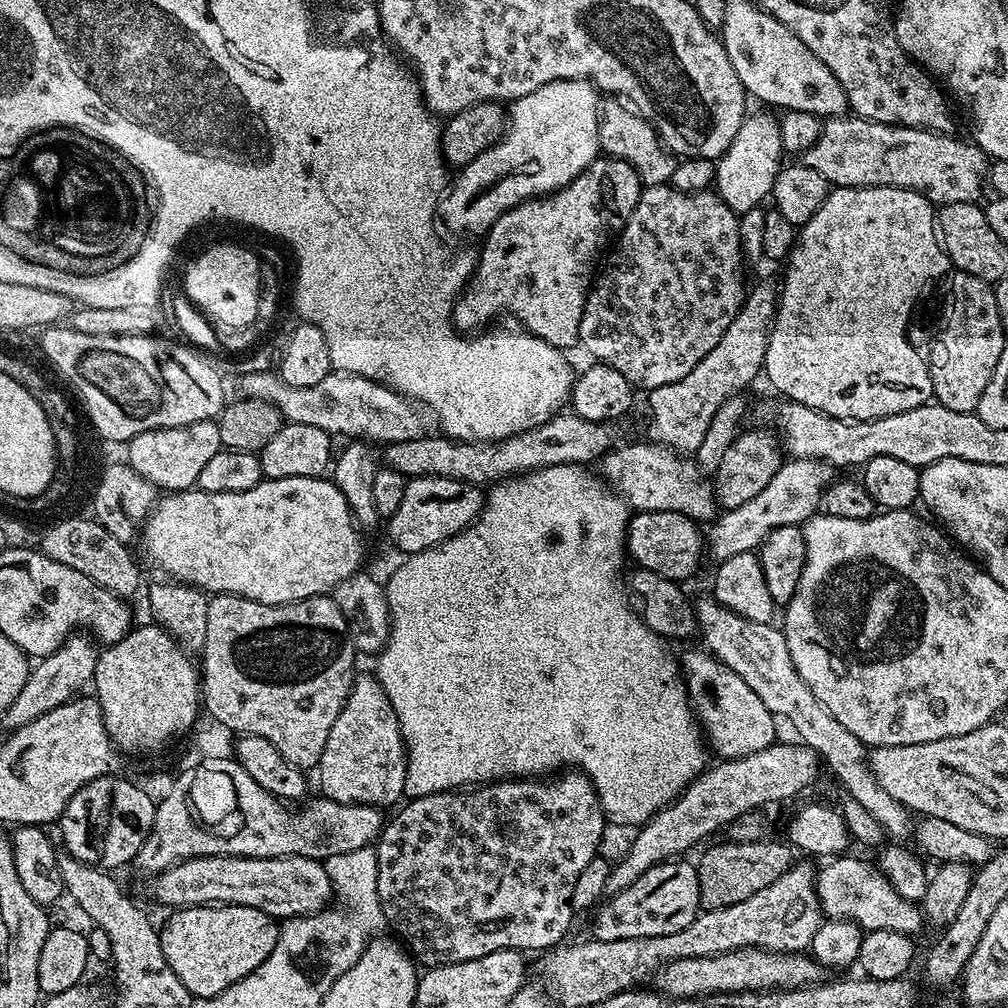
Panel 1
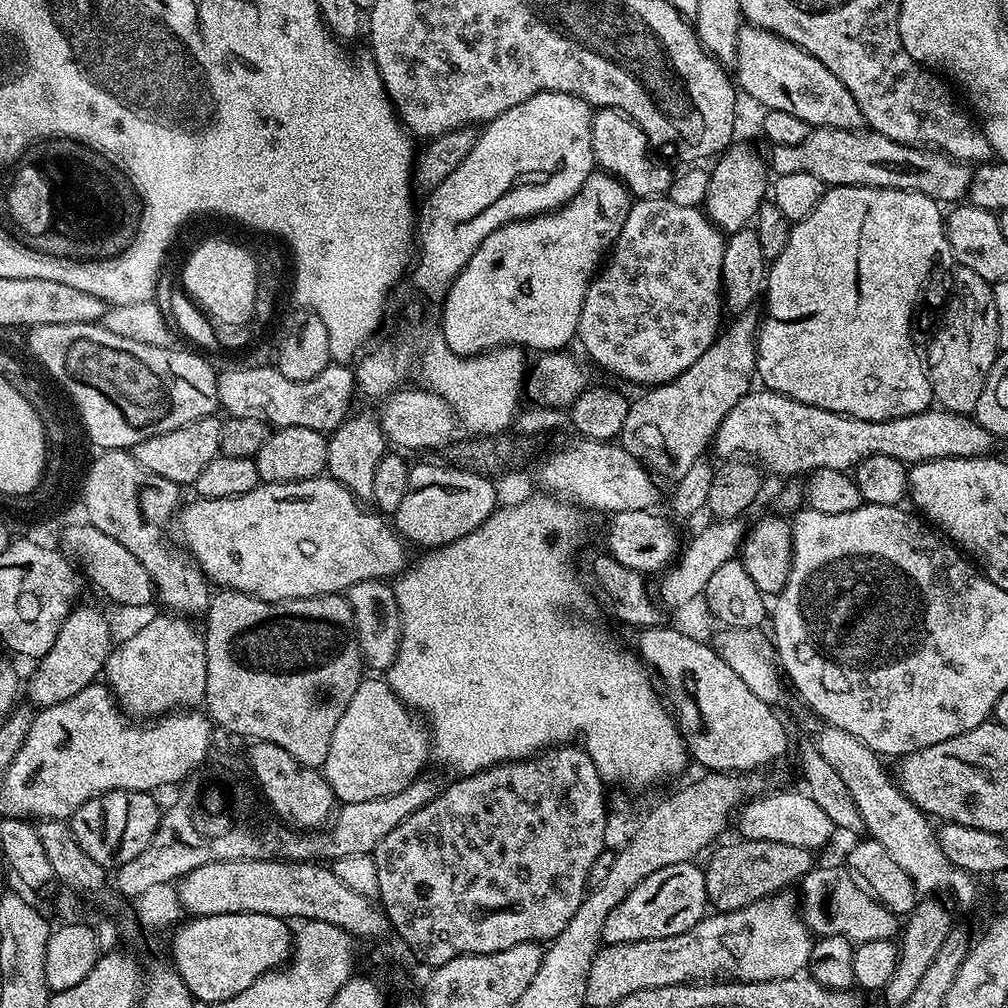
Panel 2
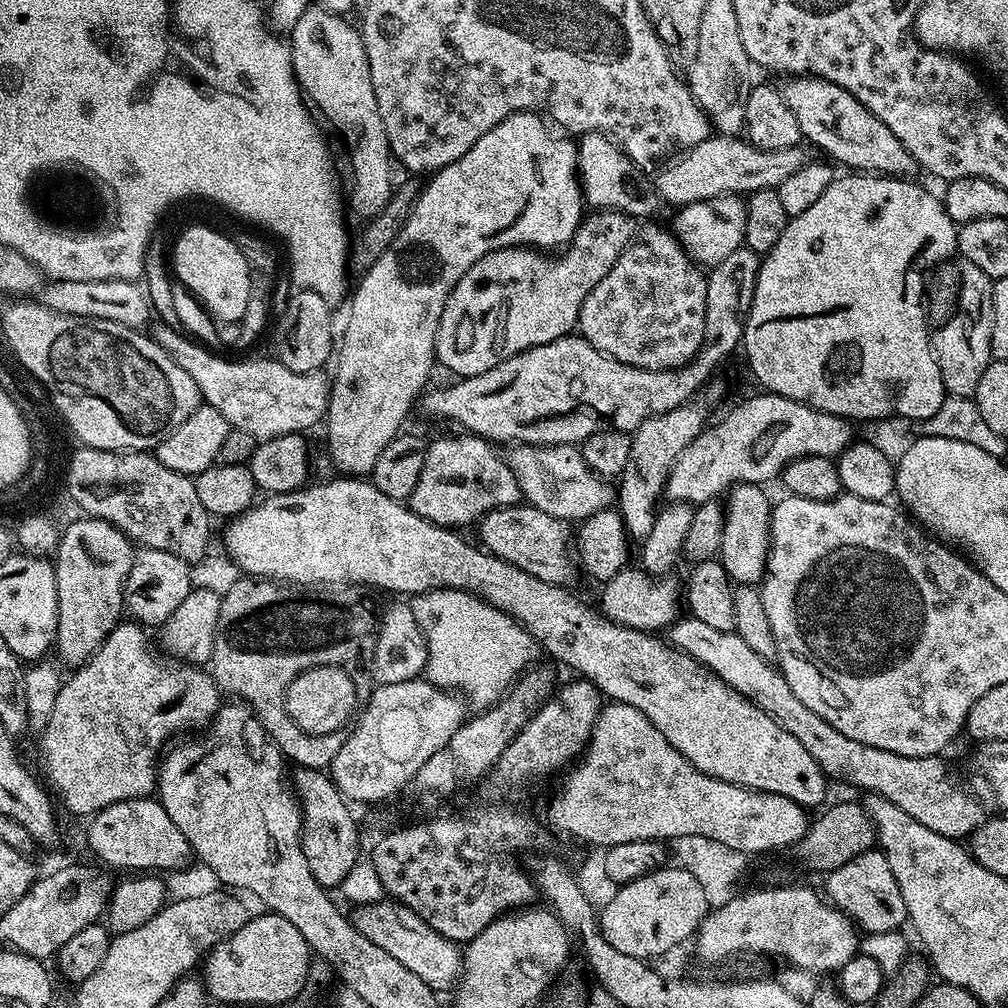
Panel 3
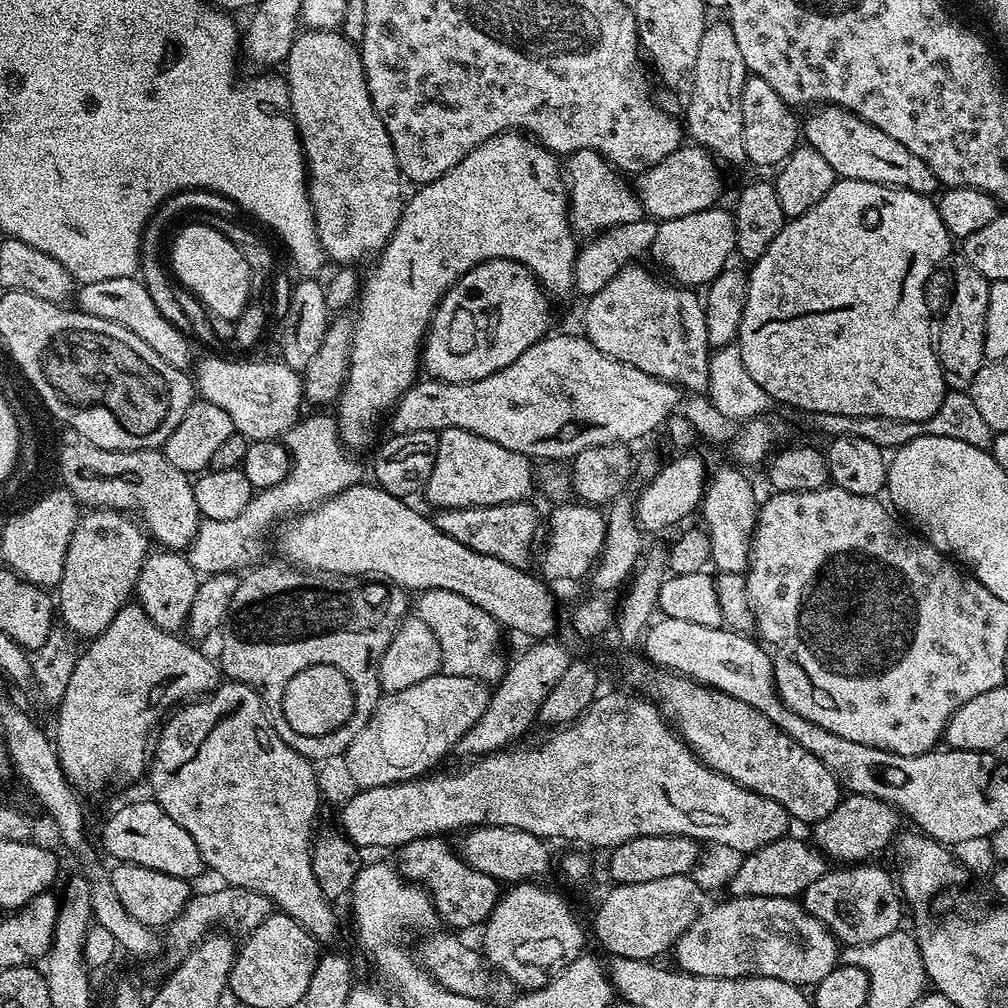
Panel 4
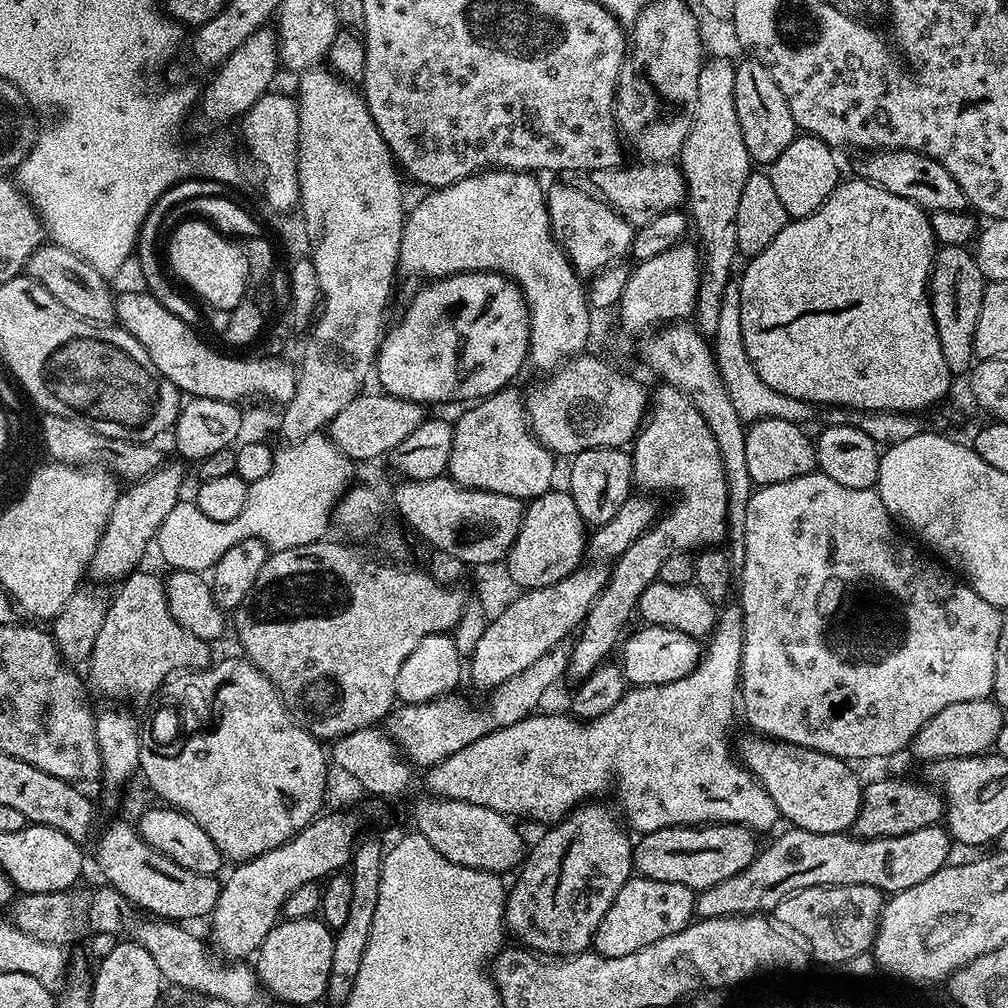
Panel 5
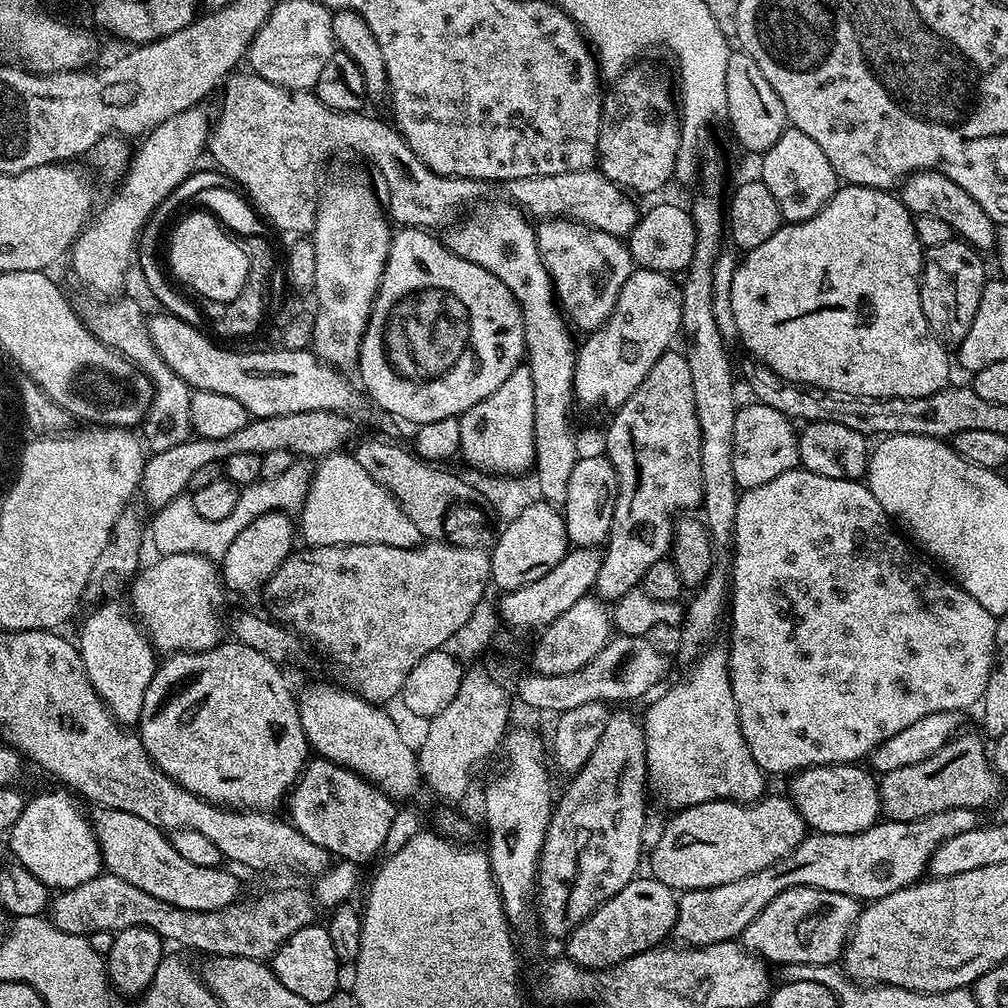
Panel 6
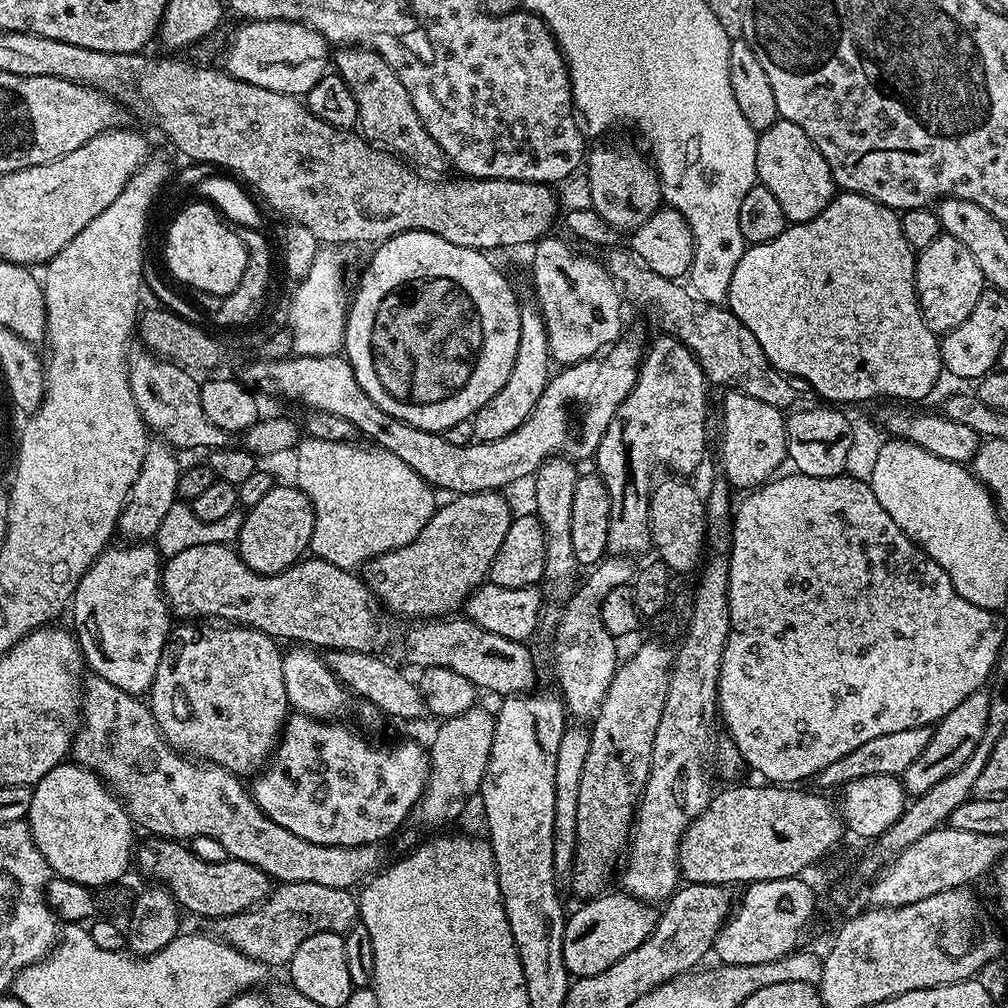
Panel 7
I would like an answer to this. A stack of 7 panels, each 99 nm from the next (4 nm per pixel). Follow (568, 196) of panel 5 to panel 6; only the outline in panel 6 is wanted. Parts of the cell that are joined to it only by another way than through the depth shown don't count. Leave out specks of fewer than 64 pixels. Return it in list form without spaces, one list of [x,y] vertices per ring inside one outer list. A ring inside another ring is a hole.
[[[544,218],[535,225],[542,262],[552,276],[558,303],[573,329],[587,334],[608,321],[626,278],[634,271],[632,251],[621,237],[567,218]]]

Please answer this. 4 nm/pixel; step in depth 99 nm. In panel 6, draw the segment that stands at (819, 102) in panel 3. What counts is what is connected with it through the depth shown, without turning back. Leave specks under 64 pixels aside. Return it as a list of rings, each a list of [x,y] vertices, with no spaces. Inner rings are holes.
[[[922,170],[921,172],[911,172],[905,176],[898,188],[900,201],[903,202],[913,217],[922,214],[931,214],[933,218],[942,218],[942,222],[947,222],[953,233],[966,244],[971,244],[977,252],[988,254],[996,247],[996,229],[998,227],[995,220],[958,186],[958,182],[950,182],[946,174],[935,172],[934,170]]]

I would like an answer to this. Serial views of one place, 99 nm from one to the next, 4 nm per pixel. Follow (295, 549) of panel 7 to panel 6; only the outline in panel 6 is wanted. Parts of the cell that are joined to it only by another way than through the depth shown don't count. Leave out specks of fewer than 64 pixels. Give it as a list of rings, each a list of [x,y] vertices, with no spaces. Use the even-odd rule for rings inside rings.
[[[267,512],[254,518],[254,522],[250,522],[250,526],[246,526],[246,530],[242,530],[242,534],[234,538],[234,542],[230,542],[230,550],[226,550],[219,565],[223,587],[229,593],[263,589],[264,583],[276,573],[278,566],[282,566],[287,556],[292,555],[294,551],[292,539],[297,539],[297,536],[298,532],[291,515]]]

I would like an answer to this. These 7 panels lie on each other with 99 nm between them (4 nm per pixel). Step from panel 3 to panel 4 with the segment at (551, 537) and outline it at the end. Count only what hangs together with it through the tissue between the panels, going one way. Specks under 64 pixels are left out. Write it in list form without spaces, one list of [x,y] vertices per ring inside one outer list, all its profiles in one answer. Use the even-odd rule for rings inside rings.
[[[515,500],[509,504],[499,504],[498,506],[474,506],[473,508],[442,508],[435,513],[434,519],[438,530],[442,530],[442,534],[450,534],[450,538],[462,542],[462,546],[470,546],[470,550],[474,550],[483,556],[490,558],[498,558],[498,562],[506,562],[515,568],[527,569],[528,563],[533,563],[534,552],[532,556],[532,547],[536,544],[536,531],[541,531],[542,516],[536,513],[536,508],[532,504],[528,504],[524,500]]]

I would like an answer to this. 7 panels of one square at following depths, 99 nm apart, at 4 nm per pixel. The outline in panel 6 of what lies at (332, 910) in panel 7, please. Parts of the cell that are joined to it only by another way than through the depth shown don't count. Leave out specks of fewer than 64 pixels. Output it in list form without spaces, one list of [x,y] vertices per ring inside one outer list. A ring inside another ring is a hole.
[[[101,874],[82,882],[82,886],[65,888],[50,900],[50,919],[66,934],[90,937],[93,933],[121,932],[127,928],[149,928],[166,942],[172,940],[184,948],[205,952],[205,957],[232,956],[267,961],[298,930],[317,923],[318,903],[313,893],[304,888],[280,888],[257,898],[253,904],[237,902],[222,910],[182,910],[170,906],[130,882],[111,874]]]

